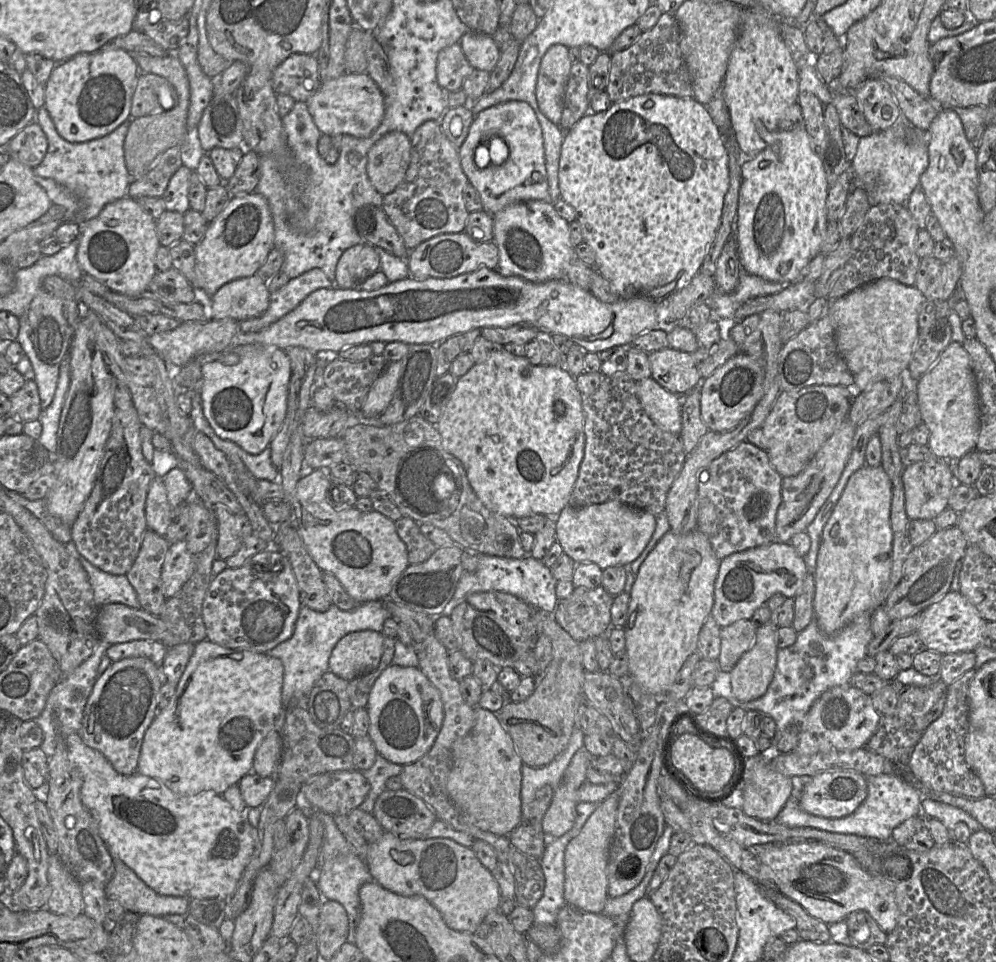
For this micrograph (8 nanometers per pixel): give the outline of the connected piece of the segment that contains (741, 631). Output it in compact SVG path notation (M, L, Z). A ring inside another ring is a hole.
M741 619L720 630L721 651L717 659L720 670L730 672L740 657L755 641L756 627L751 620Z

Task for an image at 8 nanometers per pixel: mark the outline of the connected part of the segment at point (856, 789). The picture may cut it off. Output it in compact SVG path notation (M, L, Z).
M854 770L824 771L804 779L799 805L809 814L824 818L843 818L853 813L867 796L866 777Z

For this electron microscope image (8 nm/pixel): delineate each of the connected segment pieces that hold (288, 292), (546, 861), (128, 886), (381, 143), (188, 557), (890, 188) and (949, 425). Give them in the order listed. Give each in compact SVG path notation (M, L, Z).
M319 268L292 278L284 287L270 294L270 304L263 315L239 322L240 332L261 331L293 311L312 292L321 288L332 288L334 285Z
M580 802L576 805L573 827L559 838L549 838L539 859L545 877L542 897L533 907L534 923L555 924L559 910L566 904L564 899L565 866L564 855L568 843L578 836L587 819L598 804Z
M113 858L114 875L106 884L107 899L118 901L126 911L152 916L185 915L190 900L185 897L161 895L147 886L123 861Z
M399 131L385 134L370 148L367 175L378 193L390 194L403 182L410 156L410 137Z
M185 540L178 541L172 545L166 554L161 573L162 592L167 598L176 595L182 586L189 580L194 572L194 555L187 549Z
M901 121L882 132L873 132L860 138L856 154L851 161L852 187L860 181L875 204L906 205L912 192L919 188L920 177L928 167L928 139L922 131L913 130L914 138L906 139L903 129L906 121Z
M950 342L937 362L915 383L920 420L929 429L928 447L934 455L955 463L976 450L980 431L978 392L971 359L963 344Z

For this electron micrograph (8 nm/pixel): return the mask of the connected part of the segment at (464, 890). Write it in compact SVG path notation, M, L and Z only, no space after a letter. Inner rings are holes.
M385 831L378 842L368 845L364 862L383 888L402 896L423 896L456 931L476 933L486 915L502 902L498 883L471 847L448 838L400 839Z

